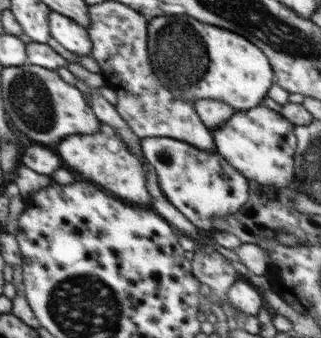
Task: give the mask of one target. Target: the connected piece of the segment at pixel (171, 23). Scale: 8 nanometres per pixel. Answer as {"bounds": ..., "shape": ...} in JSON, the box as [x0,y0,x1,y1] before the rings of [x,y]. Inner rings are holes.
{"bounds":[147,16,275,112],"shape":[[[158,16],[149,20],[148,23],[148,40],[147,45],[150,54],[150,67],[154,70],[154,75],[158,77],[162,85],[177,90],[180,86],[200,82],[204,74],[210,68],[212,56],[220,58],[220,64],[224,64],[224,103],[232,106],[235,112],[250,111],[258,106],[263,105],[264,98],[267,97],[270,87],[275,80],[272,66],[268,58],[260,48],[255,44],[250,44],[243,36],[234,34],[225,28],[202,24],[190,16]]]}

